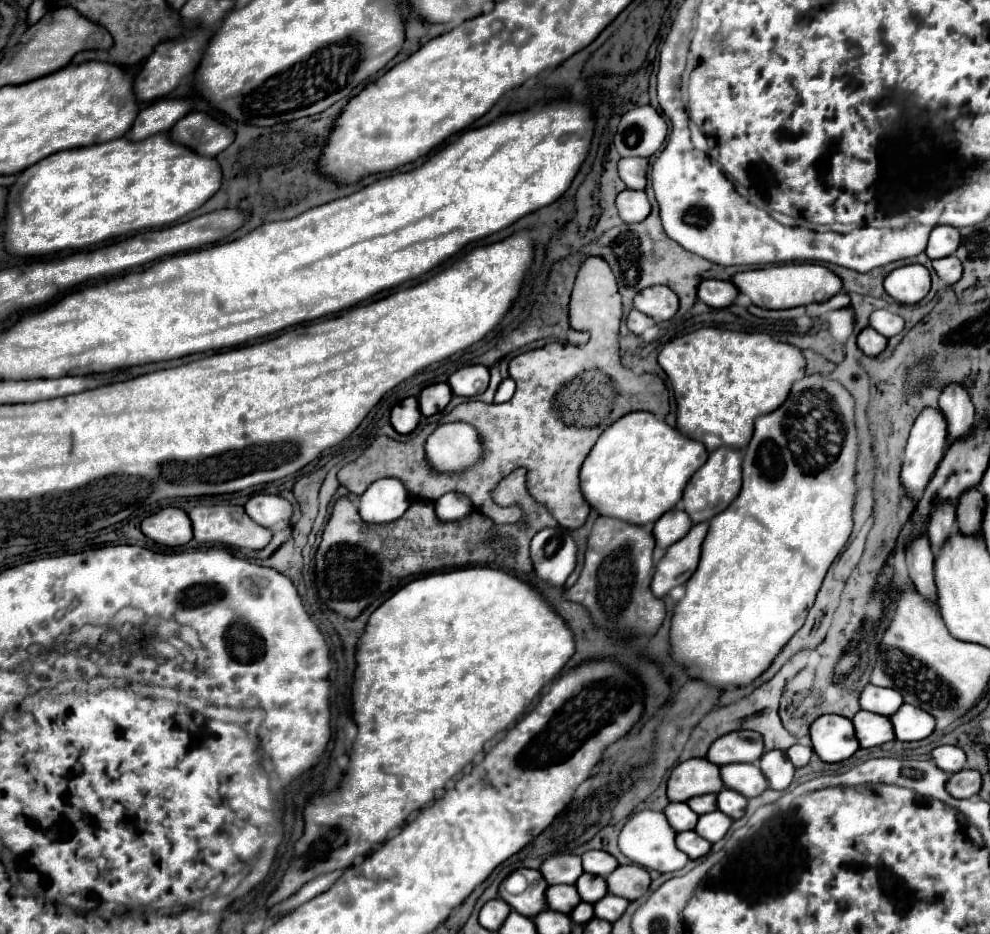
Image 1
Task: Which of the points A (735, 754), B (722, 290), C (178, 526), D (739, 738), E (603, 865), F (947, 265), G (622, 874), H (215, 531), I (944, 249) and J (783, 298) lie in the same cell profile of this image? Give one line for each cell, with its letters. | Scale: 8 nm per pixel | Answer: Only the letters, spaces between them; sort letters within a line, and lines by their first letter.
A D
B
C
E
F
G
H
I
J

